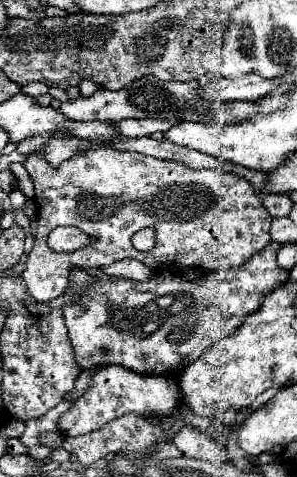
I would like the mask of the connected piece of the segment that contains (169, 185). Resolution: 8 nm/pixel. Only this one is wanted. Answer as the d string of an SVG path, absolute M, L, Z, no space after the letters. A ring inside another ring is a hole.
M93 145L83 153L75 153L59 167L49 165L45 155L39 151L27 157L25 169L29 171L35 185L35 203L39 207L39 213L35 245L27 255L23 279L31 297L35 297L37 301L49 301L59 297L69 283L67 257L61 253L53 253L47 247L47 225L77 225L83 233L95 237L91 249L103 255L107 253L107 261L91 261L91 267L95 269L121 259L137 259L143 265L153 267L158 273L180 273L182 269L189 267L205 271L227 269L239 267L243 261L247 261L247 257L271 243L269 225L273 217L263 207L261 195L251 187L251 183L235 173L227 173L221 169L195 171L183 163L161 161L135 151L107 149L107 145ZM143 227L153 227L157 233L157 243L149 253L141 253L131 245L131 237Z

